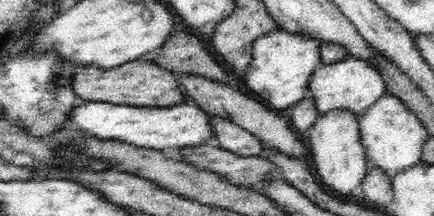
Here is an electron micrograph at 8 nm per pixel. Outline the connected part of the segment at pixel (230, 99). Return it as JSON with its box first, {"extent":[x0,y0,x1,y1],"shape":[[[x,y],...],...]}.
{"extent":[177,72,310,158],"shape":[[[183,72],[177,78],[178,87],[182,88],[190,101],[197,103],[202,110],[209,112],[210,116],[220,116],[226,118],[241,128],[247,130],[262,140],[265,147],[273,146],[274,150],[281,151],[291,157],[305,158],[305,154],[310,153],[310,149],[303,146],[303,142],[297,138],[294,128],[289,128],[289,122],[281,114],[275,114],[261,100],[253,100],[248,95],[238,91],[235,86],[223,84],[217,80],[209,80],[206,76],[195,76],[194,73]]]}

